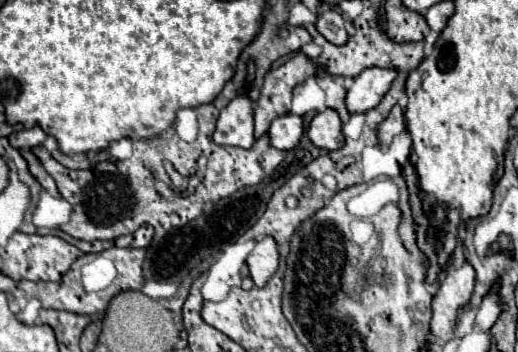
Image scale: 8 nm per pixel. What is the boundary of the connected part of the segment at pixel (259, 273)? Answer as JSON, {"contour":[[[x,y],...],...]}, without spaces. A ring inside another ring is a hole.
{"contour":[[[264,236],[262,240],[258,240],[254,250],[250,252],[246,264],[248,264],[250,278],[254,280],[254,284],[256,286],[264,286],[266,280],[278,268],[278,248],[276,248],[276,242],[270,236]]]}

